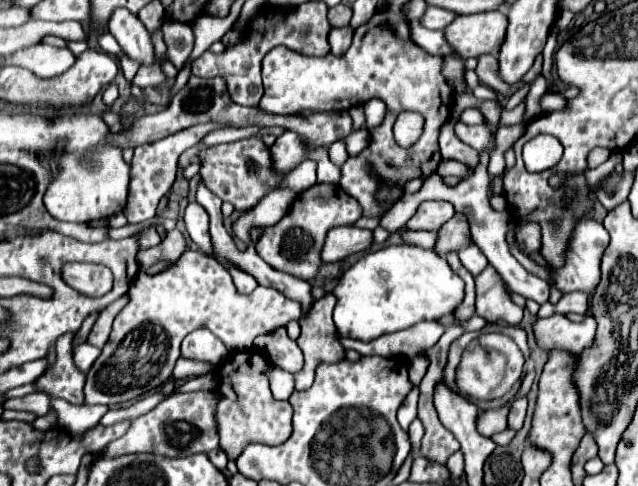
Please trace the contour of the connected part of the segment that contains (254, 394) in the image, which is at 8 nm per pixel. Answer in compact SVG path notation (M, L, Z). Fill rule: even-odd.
M259 350L229 354L227 362L221 364L223 386L215 390L217 394L221 394L217 408L217 422L223 450L231 460L235 460L243 452L243 448L251 442L279 446L291 436L291 416L293 416L291 404L273 398L269 390L269 380L265 376L267 368L269 362L265 354L261 354Z

